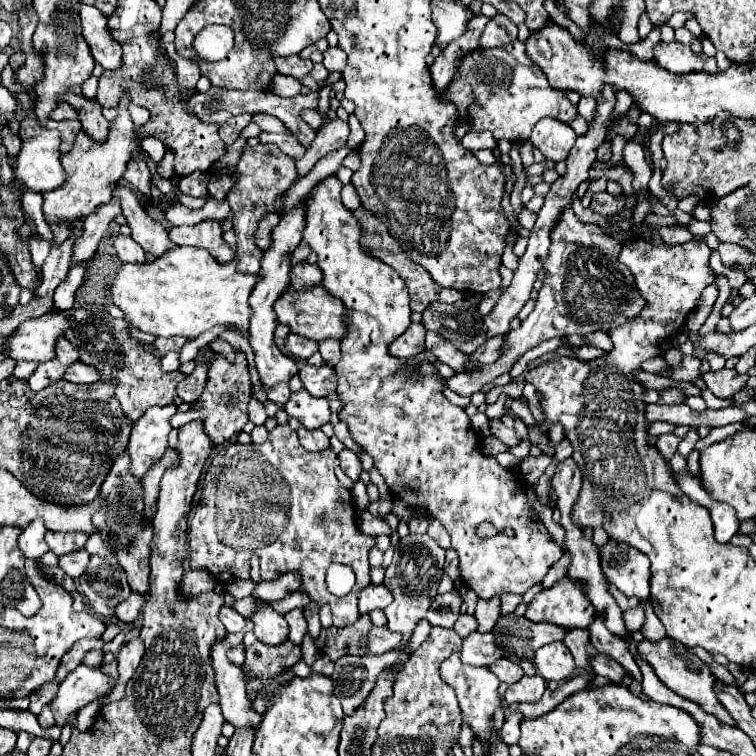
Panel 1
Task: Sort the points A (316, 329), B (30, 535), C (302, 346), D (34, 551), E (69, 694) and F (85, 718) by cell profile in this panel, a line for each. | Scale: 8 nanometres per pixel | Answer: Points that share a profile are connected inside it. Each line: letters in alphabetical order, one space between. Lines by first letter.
A
B D
C
E
F

